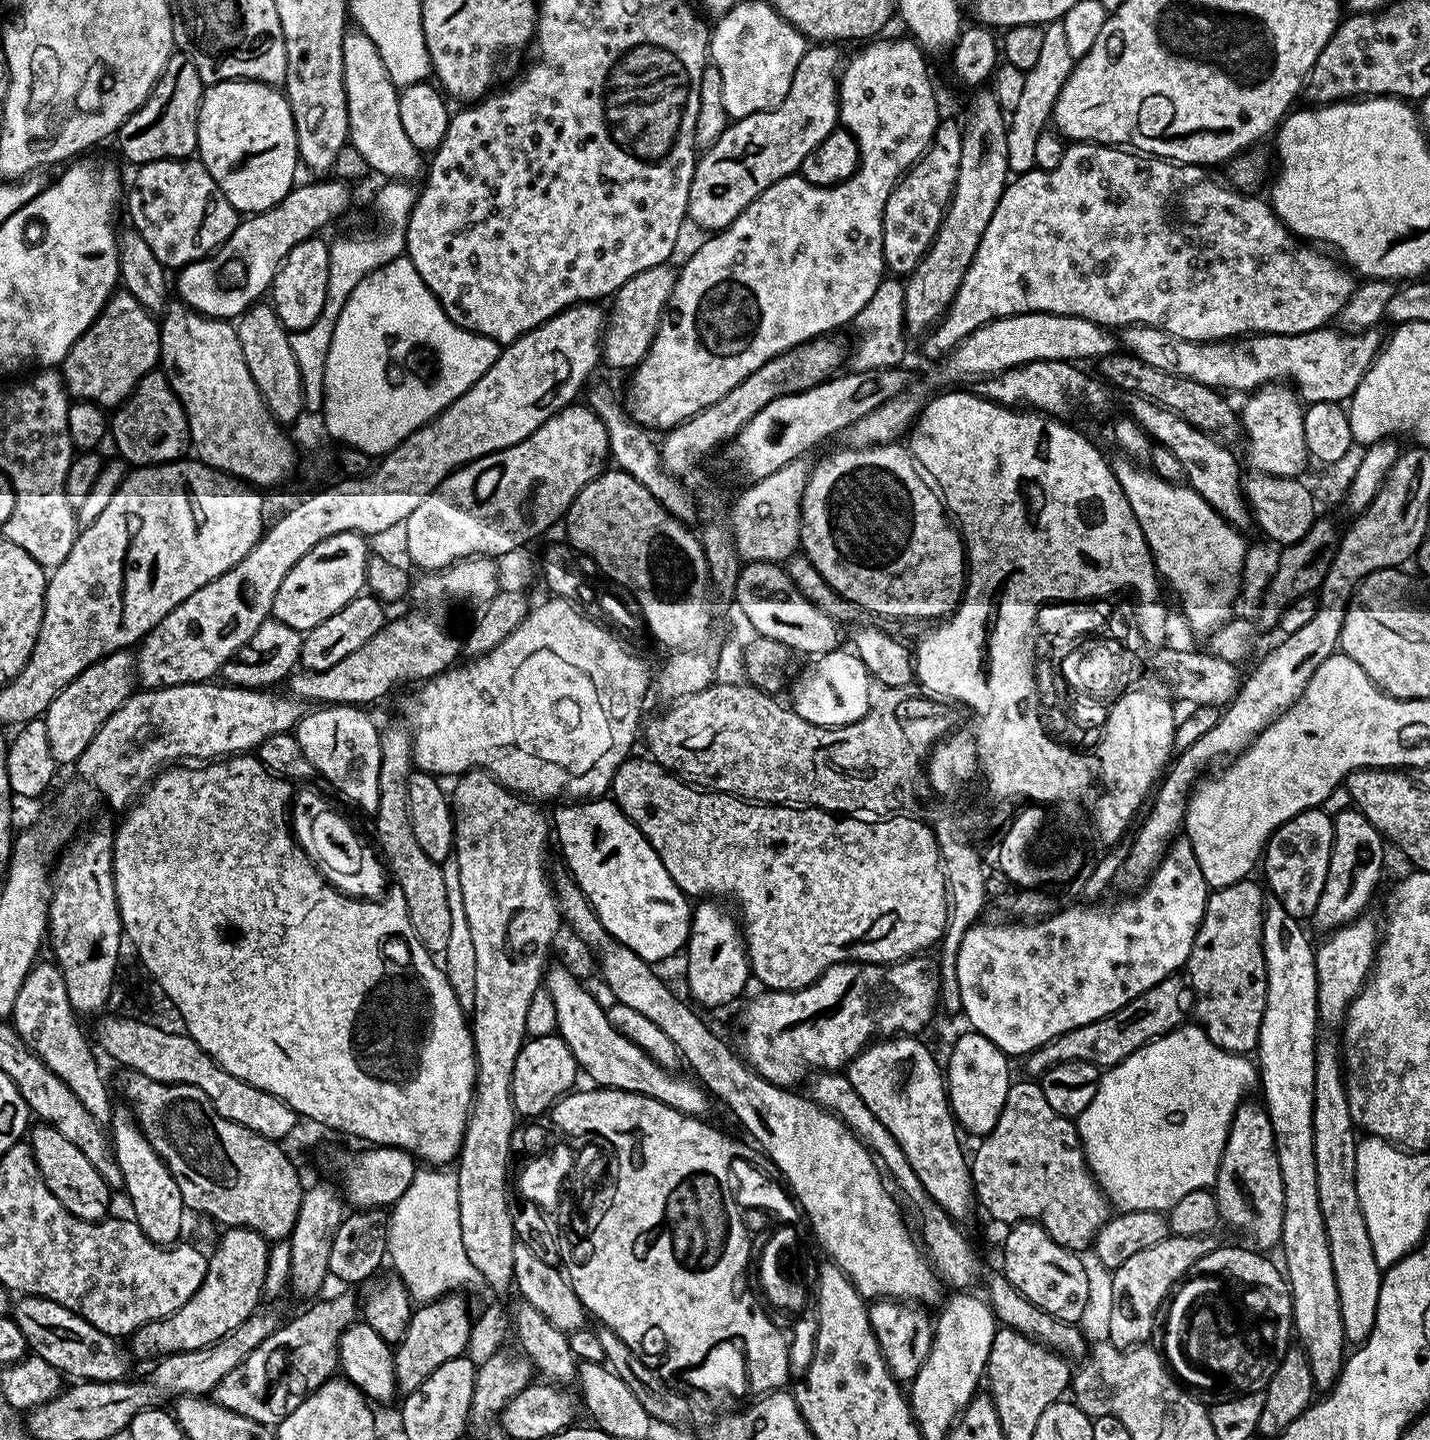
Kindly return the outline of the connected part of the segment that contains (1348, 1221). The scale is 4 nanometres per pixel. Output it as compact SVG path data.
M1317 1039L1316 1065L1314 1066L1314 1164L1318 1170L1318 1206L1322 1210L1326 1242L1330 1246L1330 1266L1333 1267L1334 1284L1337 1287L1338 1310L1341 1312L1344 1338L1352 1346L1363 1344L1374 1330L1382 1275L1382 1270L1374 1258L1374 1248L1370 1246L1370 1230L1366 1230L1366 1214L1362 1214L1362 1202L1358 1198L1358 1186L1356 1185L1357 1143L1358 1129L1350 1118L1350 1106L1344 1089L1342 1053L1335 1039Z

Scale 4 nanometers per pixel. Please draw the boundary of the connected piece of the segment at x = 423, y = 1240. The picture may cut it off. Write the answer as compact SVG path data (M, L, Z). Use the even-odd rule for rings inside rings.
M420 1166L414 1174L414 1182L406 1186L406 1194L391 1205L388 1225L388 1255L391 1267L404 1279L404 1286L416 1302L439 1300L440 1297L459 1293L480 1280L478 1270L466 1258L462 1246L462 1226L458 1214L458 1178L455 1171L444 1166Z

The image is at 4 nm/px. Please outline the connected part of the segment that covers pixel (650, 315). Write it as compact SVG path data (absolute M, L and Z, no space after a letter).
M665 262L650 270L642 270L627 280L611 297L612 312L607 313L602 341L602 360L612 368L635 369L637 364L650 350L654 334L660 325L664 308L668 305L670 294L674 290L677 269Z

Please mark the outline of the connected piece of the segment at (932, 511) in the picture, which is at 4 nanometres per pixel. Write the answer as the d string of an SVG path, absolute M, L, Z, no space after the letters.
M896 442L874 444L868 448L842 446L832 457L824 456L816 465L815 463L811 465L800 506L802 552L809 562L821 572L822 578L837 595L864 612L865 610L873 612L876 616L921 616L924 620L930 619L931 616L944 618L956 611L956 605L960 603L964 595L966 549L959 531L954 527L953 521L946 511L943 499L938 495L937 489L922 475L921 469L912 458L911 451L907 447L899 448L900 446Z

